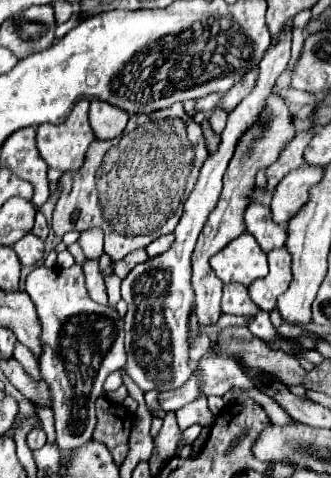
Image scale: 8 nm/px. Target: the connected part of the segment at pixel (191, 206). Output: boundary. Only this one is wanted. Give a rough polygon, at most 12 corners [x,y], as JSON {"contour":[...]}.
{"contour":[[292,30],[260,62],[204,162],[170,250],[122,280],[124,370],[142,390],[192,374],[190,254],[238,138],[290,60]]}

